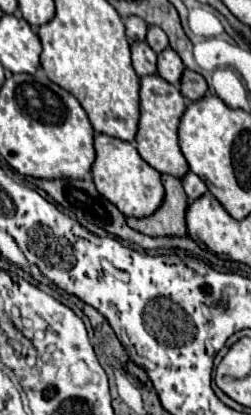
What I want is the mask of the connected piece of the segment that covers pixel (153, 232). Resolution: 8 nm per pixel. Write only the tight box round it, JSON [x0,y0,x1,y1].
[127,176,189,236]

